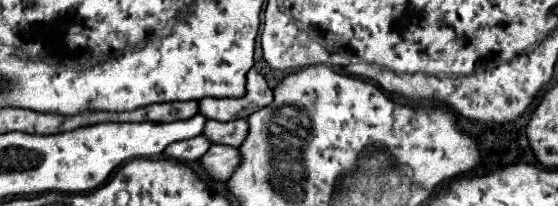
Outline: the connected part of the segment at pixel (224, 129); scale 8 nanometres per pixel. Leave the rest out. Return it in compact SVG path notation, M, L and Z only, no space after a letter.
M206 120L204 136L212 144L226 144L232 148L238 148L248 134L248 122L246 120L230 120L230 122L216 122Z

